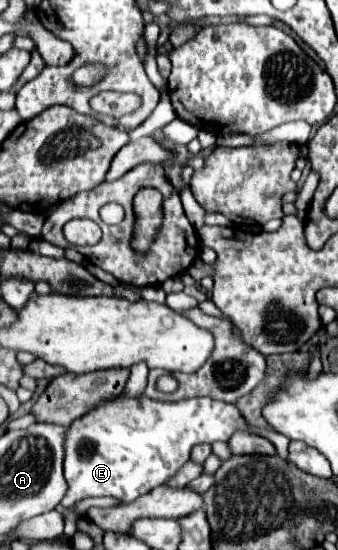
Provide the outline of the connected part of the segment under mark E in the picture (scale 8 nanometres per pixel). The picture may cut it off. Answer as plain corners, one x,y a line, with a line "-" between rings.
122,394
112,396
94,408
94,412
68,426
64,440
64,478
68,492
60,504
70,508
74,502
92,496
116,496
122,502
132,502
172,478
188,462
192,446
228,442
240,430
270,440
278,454
286,458
288,438
266,428
250,426
234,404
212,398
158,402
146,396
138,396
138,400
122,400

